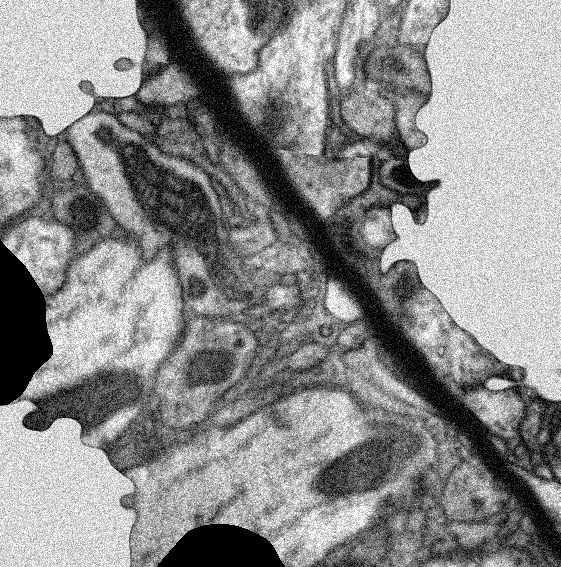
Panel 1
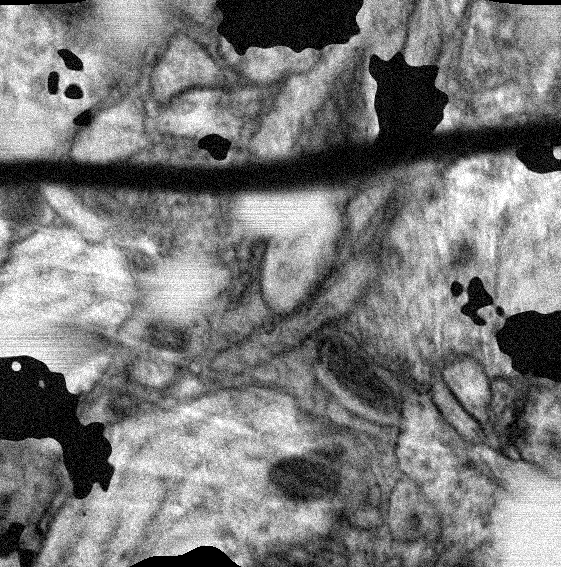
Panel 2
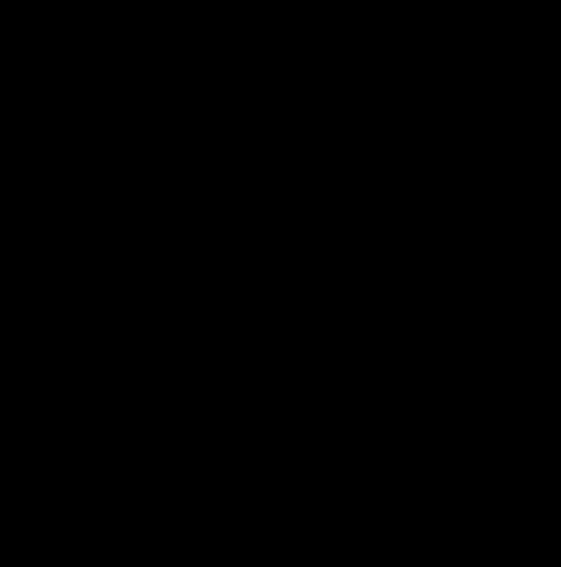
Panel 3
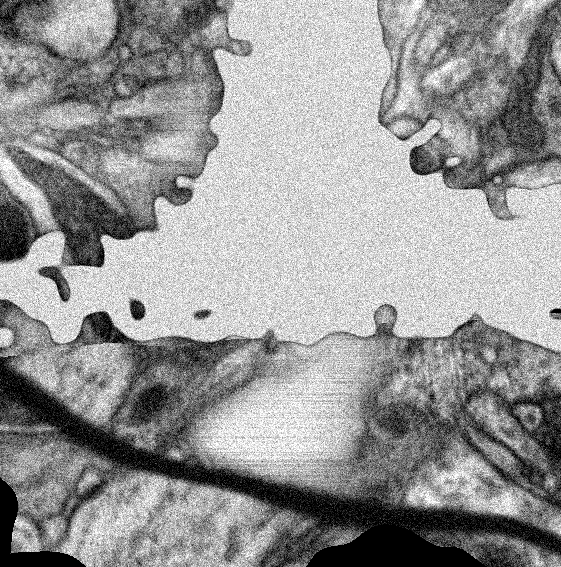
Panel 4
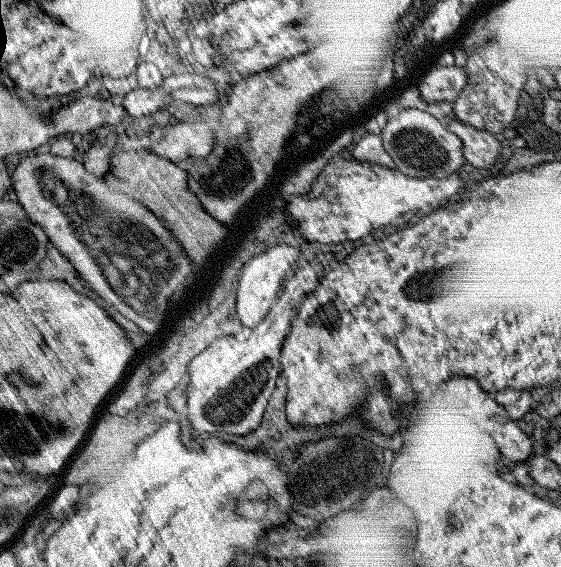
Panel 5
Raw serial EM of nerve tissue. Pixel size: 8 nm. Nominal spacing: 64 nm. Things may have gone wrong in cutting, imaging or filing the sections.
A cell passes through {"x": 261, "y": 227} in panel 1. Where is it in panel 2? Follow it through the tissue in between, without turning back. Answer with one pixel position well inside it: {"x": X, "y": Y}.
{"x": 181, "y": 218}

